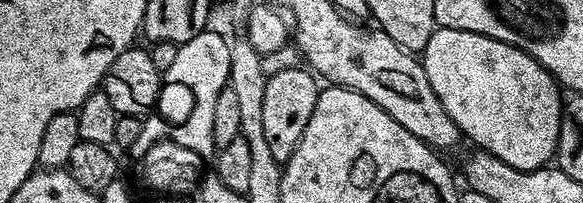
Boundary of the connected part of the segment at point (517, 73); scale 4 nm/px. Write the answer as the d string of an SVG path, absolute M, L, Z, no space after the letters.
M435 27L432 38L428 38L428 46L420 54L420 59L423 70L428 74L428 82L436 94L436 98L440 98L444 110L452 118L452 122L458 128L459 133L463 137L467 136L474 143L474 146L477 146L483 152L492 153L496 158L500 158L500 162L508 162L508 166L512 166L516 170L524 170L525 172L547 167L555 159L558 151L558 135L562 125L562 113L564 111L564 96L561 96L563 93L560 91L558 81L551 76L547 68L541 68L537 60L533 60L530 55L526 52L521 52L516 46L505 44L496 38L488 38L484 34L476 34L475 32L440 27Z

